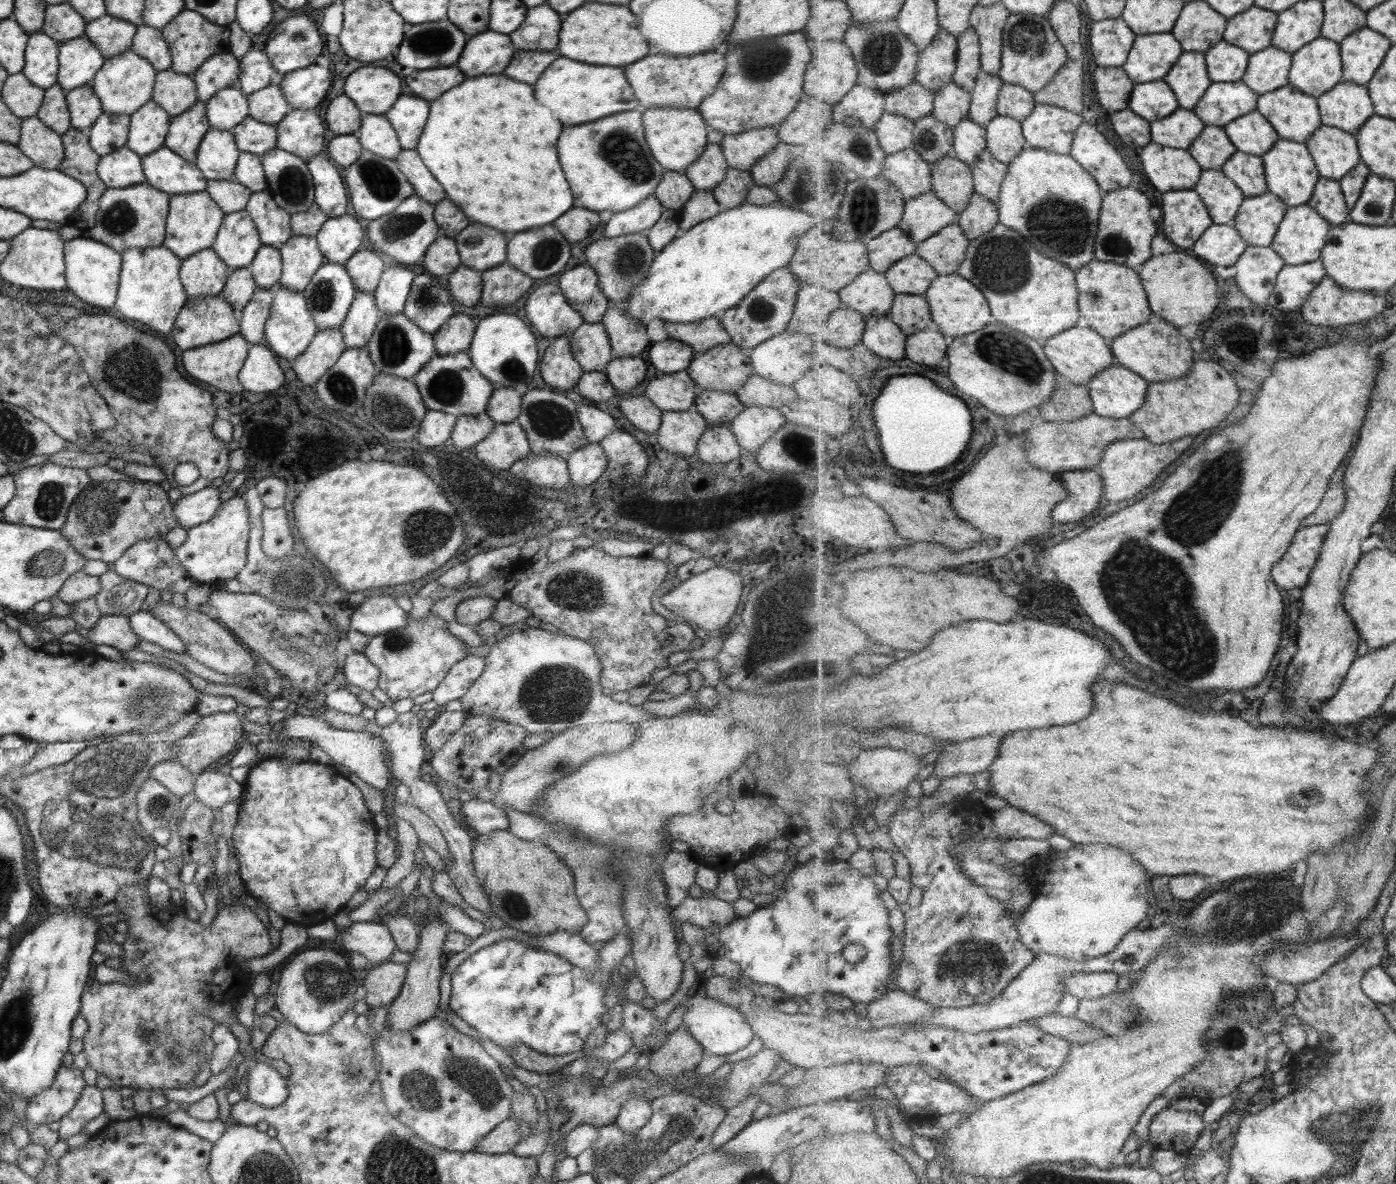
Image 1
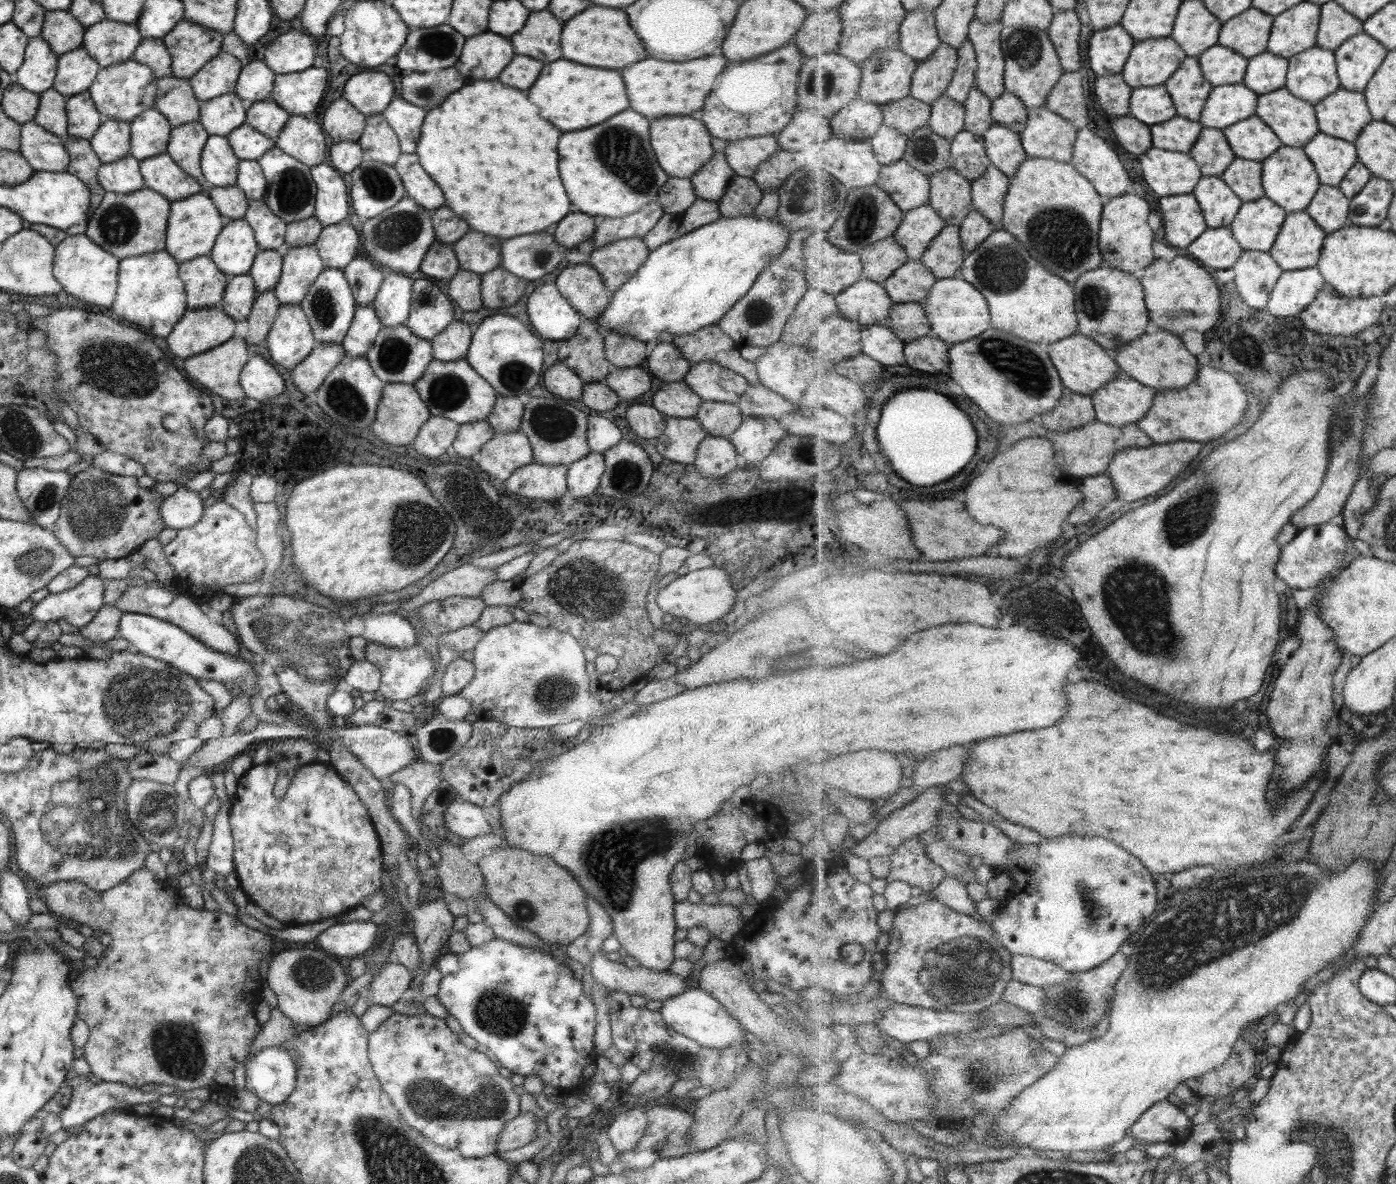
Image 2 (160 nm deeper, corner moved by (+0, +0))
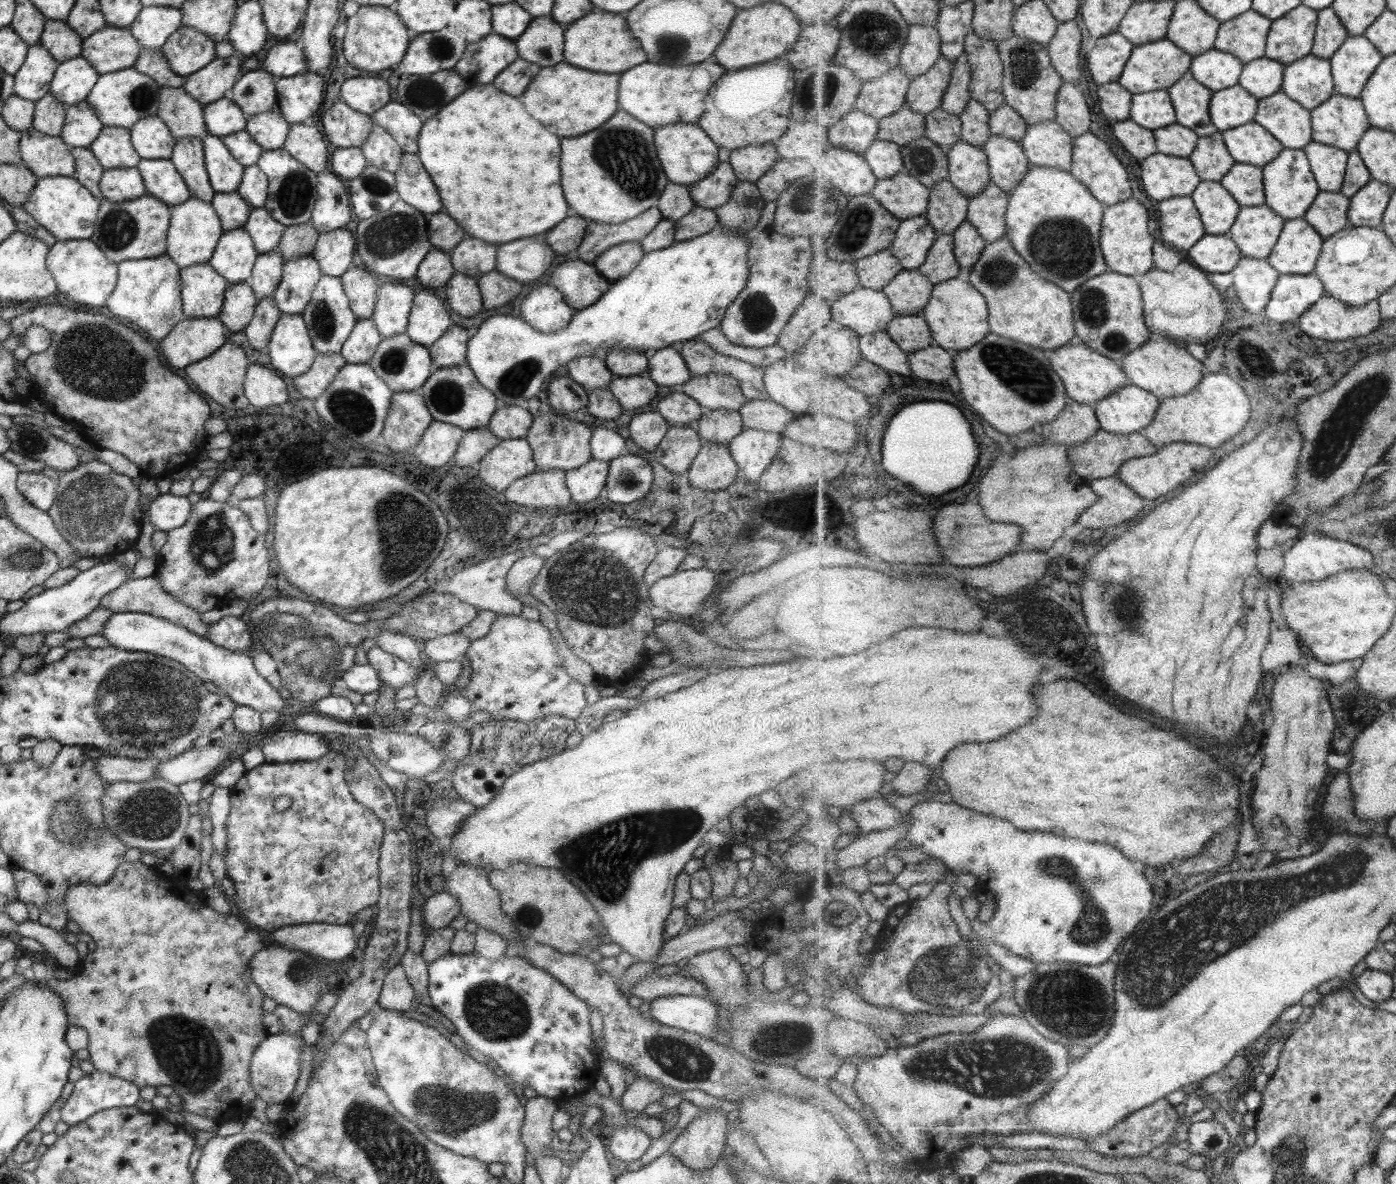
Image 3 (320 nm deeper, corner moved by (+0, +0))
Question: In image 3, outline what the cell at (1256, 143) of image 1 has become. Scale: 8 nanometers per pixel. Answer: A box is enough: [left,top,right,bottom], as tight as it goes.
[1223,120,1284,167]

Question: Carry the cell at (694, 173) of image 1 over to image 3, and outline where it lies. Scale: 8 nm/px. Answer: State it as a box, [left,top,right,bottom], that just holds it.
[688,162,737,210]

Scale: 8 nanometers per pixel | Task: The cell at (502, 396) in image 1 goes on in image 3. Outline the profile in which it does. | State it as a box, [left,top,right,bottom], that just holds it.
[487,404,531,441]

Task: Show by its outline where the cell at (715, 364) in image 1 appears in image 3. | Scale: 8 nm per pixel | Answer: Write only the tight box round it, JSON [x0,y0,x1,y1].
[672,372,746,412]

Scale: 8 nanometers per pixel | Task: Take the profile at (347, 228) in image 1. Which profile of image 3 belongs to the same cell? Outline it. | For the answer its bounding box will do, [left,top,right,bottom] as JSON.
[309,229,355,277]

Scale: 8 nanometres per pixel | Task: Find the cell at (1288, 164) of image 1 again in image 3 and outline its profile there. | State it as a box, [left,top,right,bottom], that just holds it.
[1264,147,1322,220]

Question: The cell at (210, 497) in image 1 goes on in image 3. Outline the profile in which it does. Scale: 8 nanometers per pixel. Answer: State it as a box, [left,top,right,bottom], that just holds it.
[148,493,191,534]

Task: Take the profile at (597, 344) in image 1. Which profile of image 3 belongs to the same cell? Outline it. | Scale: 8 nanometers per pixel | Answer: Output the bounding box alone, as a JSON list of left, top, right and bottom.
[566,356,613,393]

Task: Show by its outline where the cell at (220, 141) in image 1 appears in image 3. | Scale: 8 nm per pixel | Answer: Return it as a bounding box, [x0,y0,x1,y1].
[200,134,243,192]

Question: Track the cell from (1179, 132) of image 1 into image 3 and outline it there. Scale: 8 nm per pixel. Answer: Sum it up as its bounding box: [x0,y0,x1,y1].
[1154,122,1200,158]

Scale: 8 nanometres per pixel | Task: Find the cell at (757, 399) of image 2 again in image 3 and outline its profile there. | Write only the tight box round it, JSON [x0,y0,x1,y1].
[738,398,795,434]

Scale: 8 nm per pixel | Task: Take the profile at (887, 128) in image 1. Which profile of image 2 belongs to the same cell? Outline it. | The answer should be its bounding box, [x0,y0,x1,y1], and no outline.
[869,124,911,166]

